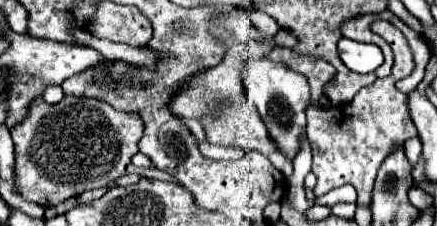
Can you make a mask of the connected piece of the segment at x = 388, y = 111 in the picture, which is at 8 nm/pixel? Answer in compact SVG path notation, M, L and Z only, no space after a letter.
M373 21L371 31L375 31L377 35L385 37L391 43L391 49L395 53L393 71L388 77L378 78L365 89L361 89L355 95L355 99L351 103L347 103L345 107L321 109L317 105L317 99L323 94L321 86L331 80L336 73L331 64L319 61L319 59L299 57L291 49L275 49L267 55L273 61L279 59L279 61L287 63L289 67L303 73L309 79L313 99L311 99L309 121L307 121L307 125L309 125L307 137L311 141L311 149L313 149L313 173L317 175L317 185L315 185L313 193L317 197L325 195L327 191L337 189L345 183L351 183L357 189L361 203L369 205L369 195L373 191L373 181L375 181L375 175L377 175L381 163L389 155L393 155L397 151L397 147L401 147L401 141L407 141L417 135L417 129L413 127L413 121L409 115L409 105L407 105L409 99L407 99L407 95L397 91L395 86L401 77L405 77L407 73L411 73L415 69L413 53L407 47L407 39L389 21Z

